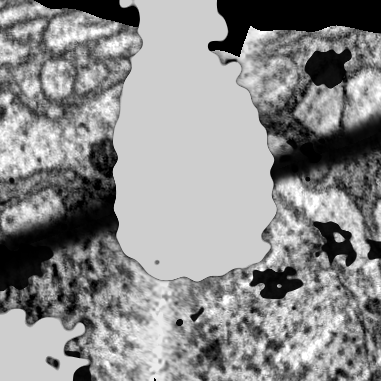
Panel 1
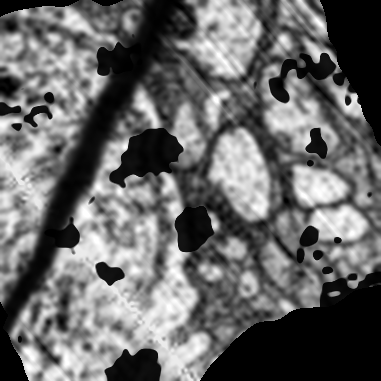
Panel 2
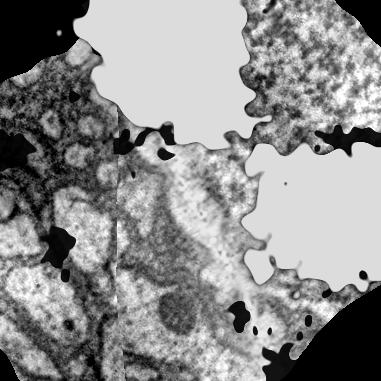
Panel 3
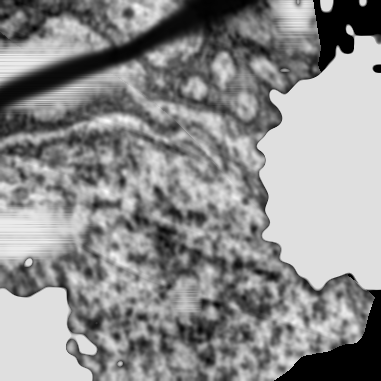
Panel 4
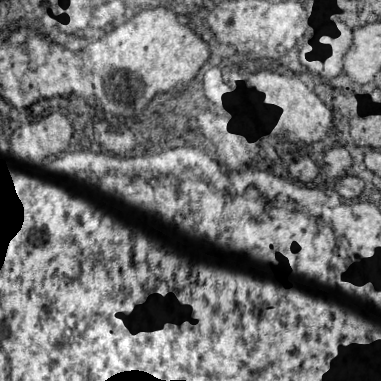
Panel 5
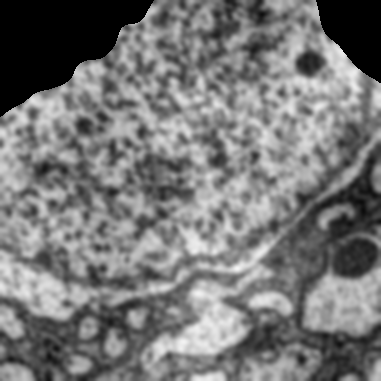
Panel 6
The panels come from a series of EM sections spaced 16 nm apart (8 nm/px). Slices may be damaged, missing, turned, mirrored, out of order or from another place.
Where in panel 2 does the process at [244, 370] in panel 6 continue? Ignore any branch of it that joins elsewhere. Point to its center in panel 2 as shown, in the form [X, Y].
[293, 116]

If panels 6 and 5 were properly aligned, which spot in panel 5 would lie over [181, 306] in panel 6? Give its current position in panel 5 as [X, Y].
[263, 151]

